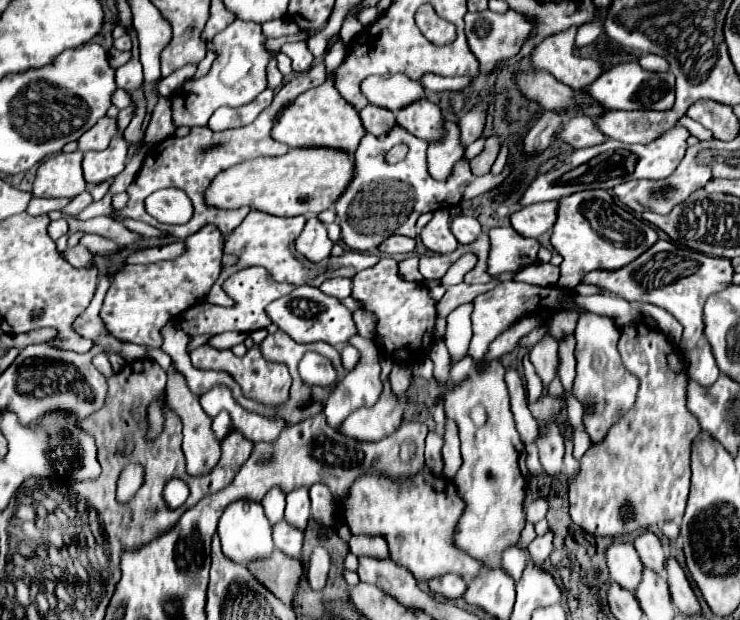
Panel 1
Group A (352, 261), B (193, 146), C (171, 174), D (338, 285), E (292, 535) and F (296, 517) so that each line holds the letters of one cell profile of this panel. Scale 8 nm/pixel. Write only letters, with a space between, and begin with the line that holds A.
A
B C
D
E
F

